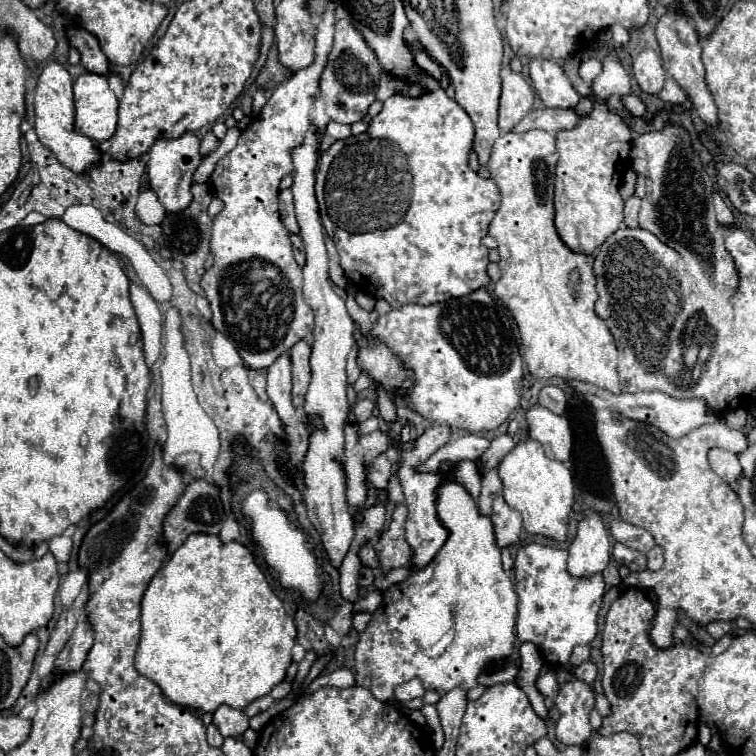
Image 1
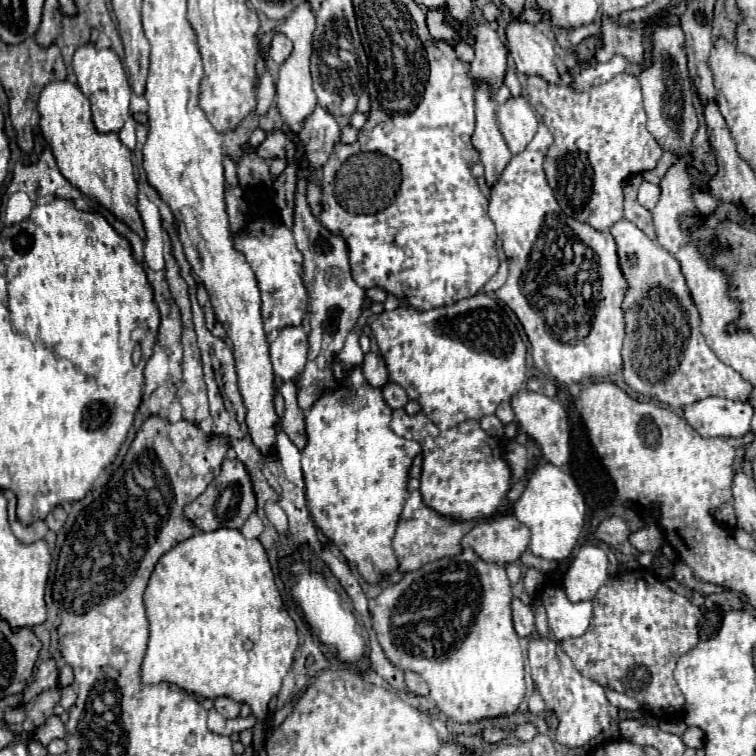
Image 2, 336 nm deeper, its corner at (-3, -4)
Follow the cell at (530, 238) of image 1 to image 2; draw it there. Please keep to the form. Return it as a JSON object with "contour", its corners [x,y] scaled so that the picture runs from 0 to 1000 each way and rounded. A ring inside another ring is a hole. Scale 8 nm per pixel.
{"contour":[[[722,164],[712,167],[709,180],[696,193],[693,201],[680,204],[675,217],[661,230],[659,241],[651,246],[646,286],[656,299],[659,312],[664,315],[664,328],[672,341],[675,362],[669,376],[656,384],[656,392],[677,407],[677,413],[690,426],[696,444],[704,458],[704,474],[709,487],[733,505],[741,508],[767,508],[775,503],[807,500],[820,489],[823,481],[823,450],[825,450],[825,418],[823,418],[823,394],[831,381],[825,365],[820,362],[815,320],[807,307],[783,304],[783,299],[762,294],[759,288],[746,286],[741,270],[733,262],[730,249],[725,246],[717,214],[730,190],[730,177]],[[743,331],[757,331],[757,344],[749,347]],[[730,378],[730,426],[722,423],[722,405],[717,397],[717,381]]]}

